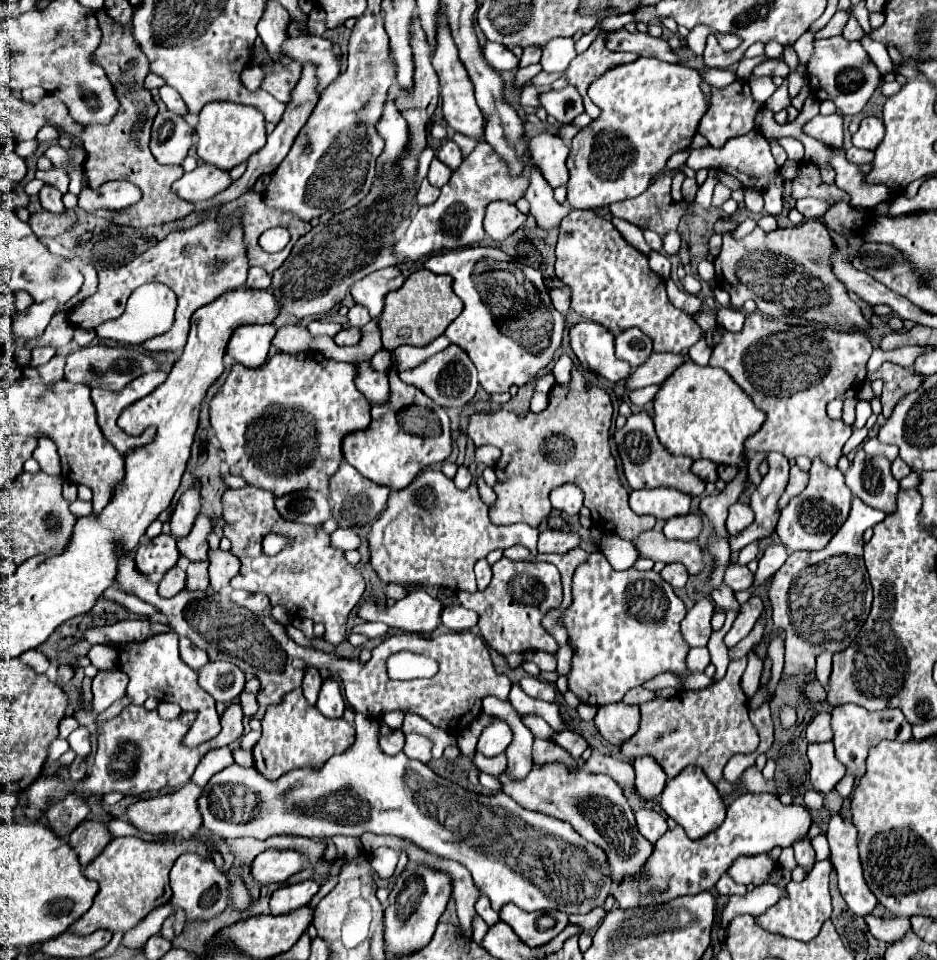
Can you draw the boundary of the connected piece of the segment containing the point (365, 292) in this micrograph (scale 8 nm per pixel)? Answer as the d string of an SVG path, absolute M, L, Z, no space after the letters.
M396 266L382 268L378 272L368 274L368 278L356 282L356 286L352 286L352 296L356 304L368 308L372 318L378 318L384 310L386 294L398 290L402 284L404 284L404 276Z

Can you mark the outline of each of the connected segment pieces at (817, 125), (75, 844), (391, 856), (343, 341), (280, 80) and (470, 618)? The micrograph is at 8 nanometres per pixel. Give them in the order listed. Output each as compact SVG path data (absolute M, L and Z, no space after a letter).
M830 114L830 116L816 116L804 126L804 134L824 142L832 150L842 148L842 116L840 114Z
M84 820L72 834L70 834L70 846L78 852L80 864L86 868L112 840L112 834L108 832L108 826L104 822L96 820Z
M376 848L372 854L370 854L370 860L372 860L372 868L374 872L380 876L380 878L390 878L396 870L396 864L398 864L398 850L392 850L392 848Z
M348 328L348 330L340 330L334 336L334 342L338 346L354 346L360 342L360 330L358 328Z
M292 62L288 66L276 66L272 64L262 78L260 88L270 92L278 102L290 102L292 100L292 90L296 86L296 82L300 80L302 74L302 64Z
M450 604L450 606L444 606L442 610L442 624L454 632L470 630L478 624L478 614L460 604Z

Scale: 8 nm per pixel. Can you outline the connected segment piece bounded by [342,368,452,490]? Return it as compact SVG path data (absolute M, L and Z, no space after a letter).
M388 370L390 396L384 404L371 405L372 424L366 430L356 430L344 436L344 460L362 476L392 490L406 488L420 470L444 462L452 452L450 418L442 406L436 406L416 386L404 384L398 374Z

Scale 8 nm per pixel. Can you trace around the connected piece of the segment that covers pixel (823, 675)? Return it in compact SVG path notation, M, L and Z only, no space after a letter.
M820 654L816 658L816 670L814 670L814 674L816 674L816 678L820 680L822 686L828 684L830 672L832 672L832 654Z

